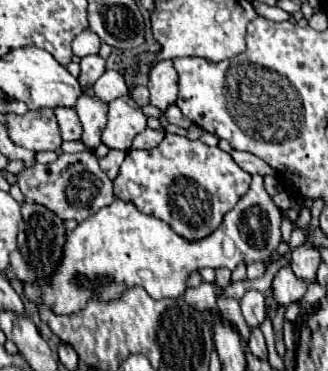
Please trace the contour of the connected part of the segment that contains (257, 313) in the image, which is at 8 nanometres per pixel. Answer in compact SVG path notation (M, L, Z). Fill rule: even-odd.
M247 290L241 298L241 310L251 328L259 326L265 318L265 296L259 290Z

